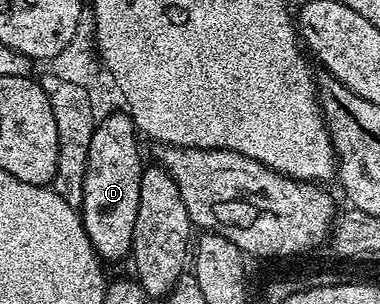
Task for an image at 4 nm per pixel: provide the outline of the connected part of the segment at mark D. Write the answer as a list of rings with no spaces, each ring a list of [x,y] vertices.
[[[122,113],[98,119],[84,164],[81,225],[95,254],[107,262],[119,262],[131,253],[133,224],[137,224],[137,200],[141,200],[141,176],[145,169],[135,140],[135,124],[130,113]]]

